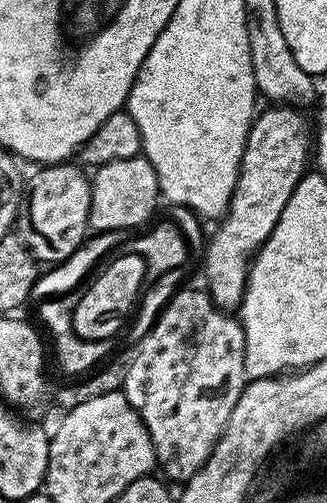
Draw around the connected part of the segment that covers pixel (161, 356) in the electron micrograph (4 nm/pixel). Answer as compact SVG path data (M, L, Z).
M189 286L176 291L174 296L164 305L146 336L138 341L136 348L139 349L136 350L135 357L132 358L131 365L128 366L127 373L123 376L121 391L129 398L133 410L137 410L137 414L149 430L149 438L155 447L155 459L158 467L160 469L163 467L164 474L162 473L162 475L168 481L179 480L178 482L186 482L193 474L197 474L197 470L206 462L213 450L213 446L219 441L219 436L223 433L225 426L229 422L229 414L233 410L233 406L237 406L237 398L241 398L243 385L248 381L245 374L245 338L243 337L243 326L236 317L234 320L231 316L234 315L228 314L222 308L218 308L206 291L200 290L198 292L197 289L189 288Z

